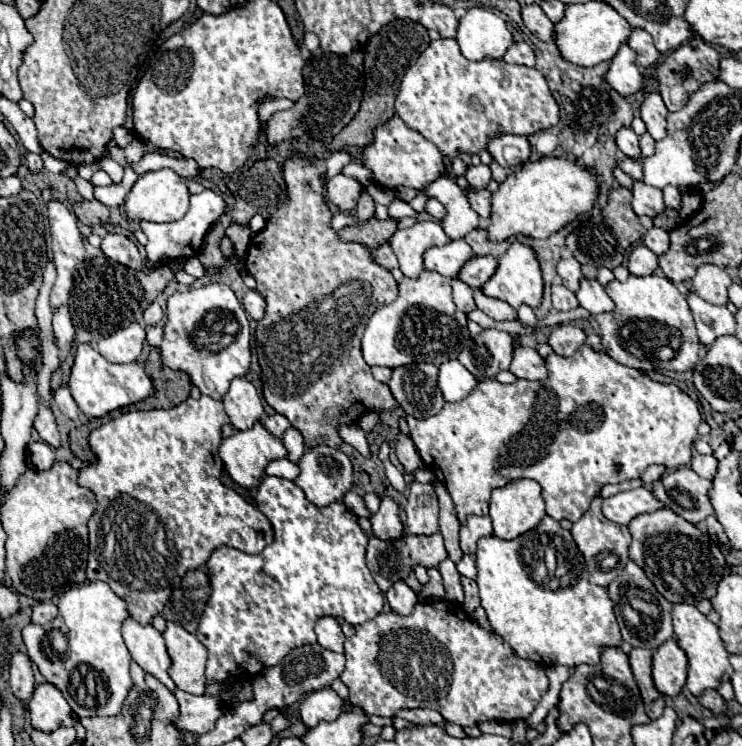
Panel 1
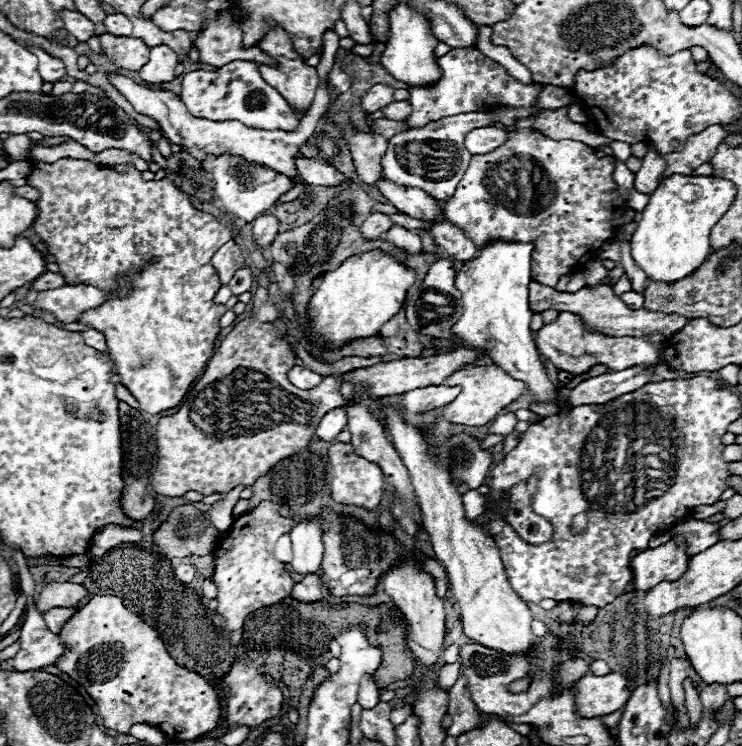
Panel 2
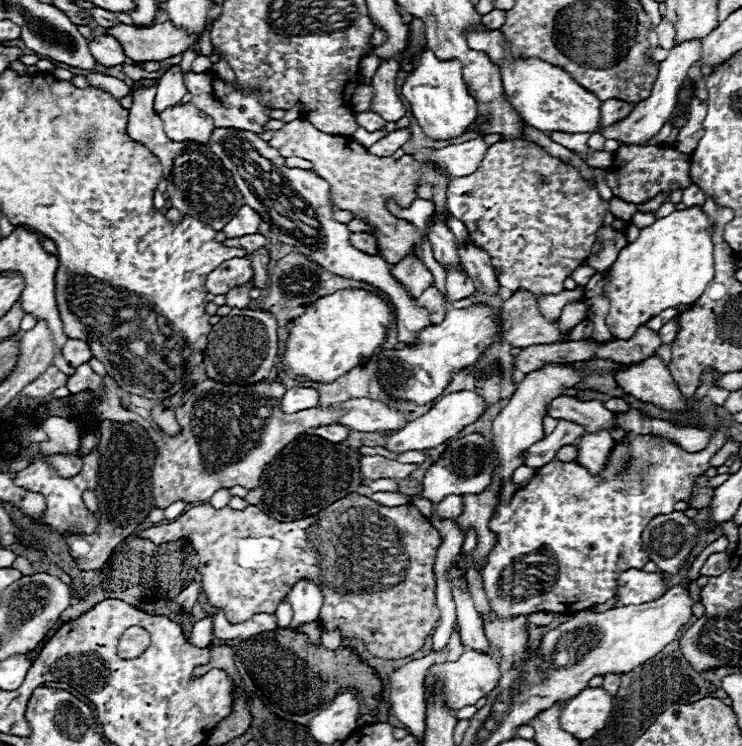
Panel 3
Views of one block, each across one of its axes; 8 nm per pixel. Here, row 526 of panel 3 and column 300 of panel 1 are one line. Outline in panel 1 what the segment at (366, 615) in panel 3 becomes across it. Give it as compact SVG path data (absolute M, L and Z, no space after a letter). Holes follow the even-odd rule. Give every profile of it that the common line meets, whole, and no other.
M294 152L286 156L282 170L288 184L288 202L266 220L264 230L252 236L246 254L246 270L258 282L256 290L268 300L266 316L256 328L256 352L262 368L264 400L290 420L292 428L304 436L306 448L318 444L336 448L342 444L342 438L338 436L342 424L352 426L368 412L390 414L398 408L390 388L374 380L360 348L366 320L370 320L380 306L396 300L398 282L390 270L376 264L370 248L358 242L340 240L338 232L332 228L332 212L324 198L324 158Z

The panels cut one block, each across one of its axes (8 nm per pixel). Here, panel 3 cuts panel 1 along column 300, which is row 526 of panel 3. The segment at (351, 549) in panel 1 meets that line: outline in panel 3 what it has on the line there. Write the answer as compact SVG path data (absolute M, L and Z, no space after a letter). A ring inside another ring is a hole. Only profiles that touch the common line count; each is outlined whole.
M714 430L714 436L702 452L688 454L668 440L652 436L626 434L624 444L616 444L610 464L604 472L604 480L594 478L580 464L564 464L552 460L550 464L536 470L534 478L520 488L512 502L506 504L500 498L494 518L490 520L490 530L498 534L498 544L488 556L488 564L482 572L484 590L490 600L490 608L498 616L530 616L536 612L558 612L574 614L594 604L604 604L616 596L618 574L630 568L642 570L650 560L648 552L640 540L644 528L652 516L672 512L678 500L688 500L694 478L702 476L710 468L710 458L726 442L726 430Z

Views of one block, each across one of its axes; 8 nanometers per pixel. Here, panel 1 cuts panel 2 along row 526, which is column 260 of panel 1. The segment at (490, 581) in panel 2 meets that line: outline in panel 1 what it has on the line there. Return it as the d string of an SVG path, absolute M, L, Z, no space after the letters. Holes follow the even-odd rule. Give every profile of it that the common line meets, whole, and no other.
M256 422L250 430L246 432L236 432L234 436L230 438L224 438L222 440L222 446L220 446L220 458L228 470L228 474L232 476L232 480L236 484L240 484L242 488L256 488L262 478L266 476L266 466L272 462L272 460L280 460L280 458L286 458L286 448L282 444L282 440L278 440L276 436L272 436L260 422Z

